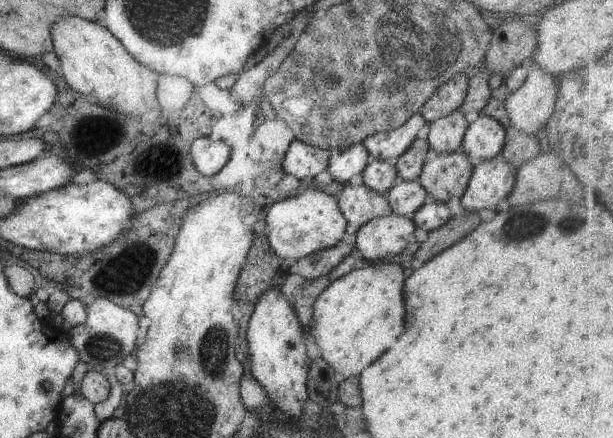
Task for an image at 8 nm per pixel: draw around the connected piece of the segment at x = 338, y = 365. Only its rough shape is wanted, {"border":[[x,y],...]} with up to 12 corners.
{"border":[[403,269],[332,281],[305,337],[344,378],[403,331]]}

